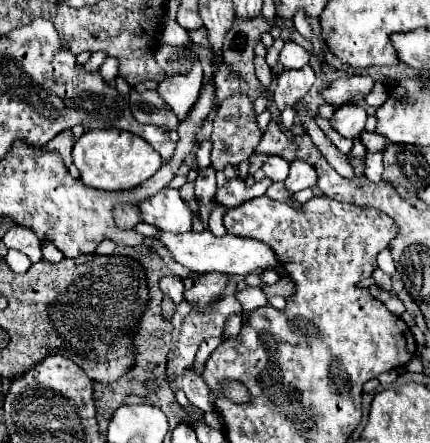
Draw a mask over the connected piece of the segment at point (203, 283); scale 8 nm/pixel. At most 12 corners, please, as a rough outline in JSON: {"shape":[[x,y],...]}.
{"shape":[[218,272],[200,276],[184,298],[200,310],[208,308],[226,286]]}

